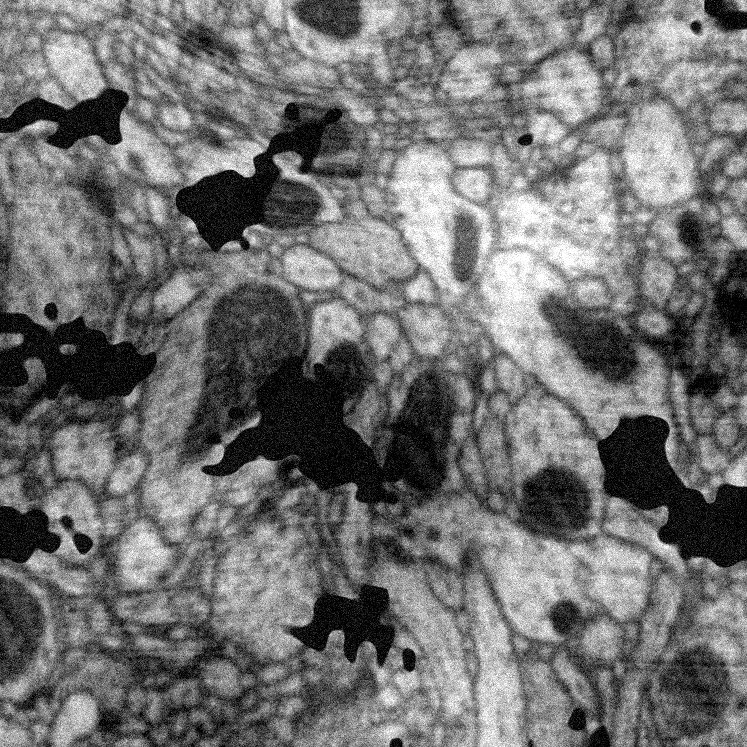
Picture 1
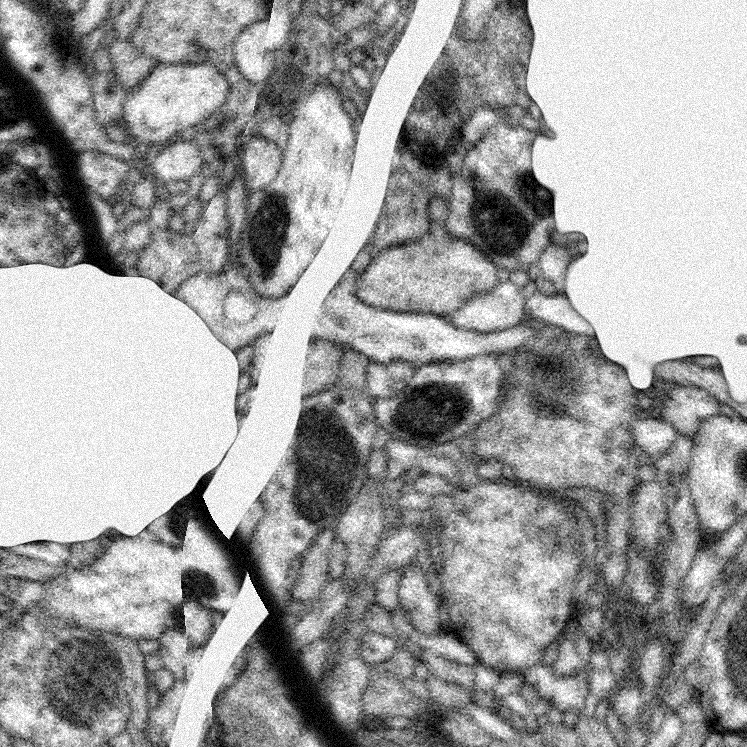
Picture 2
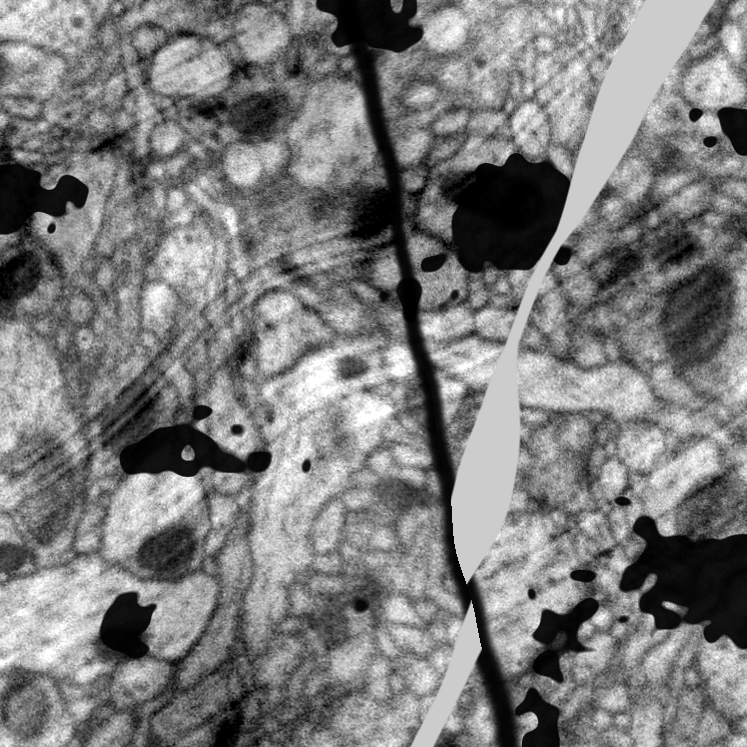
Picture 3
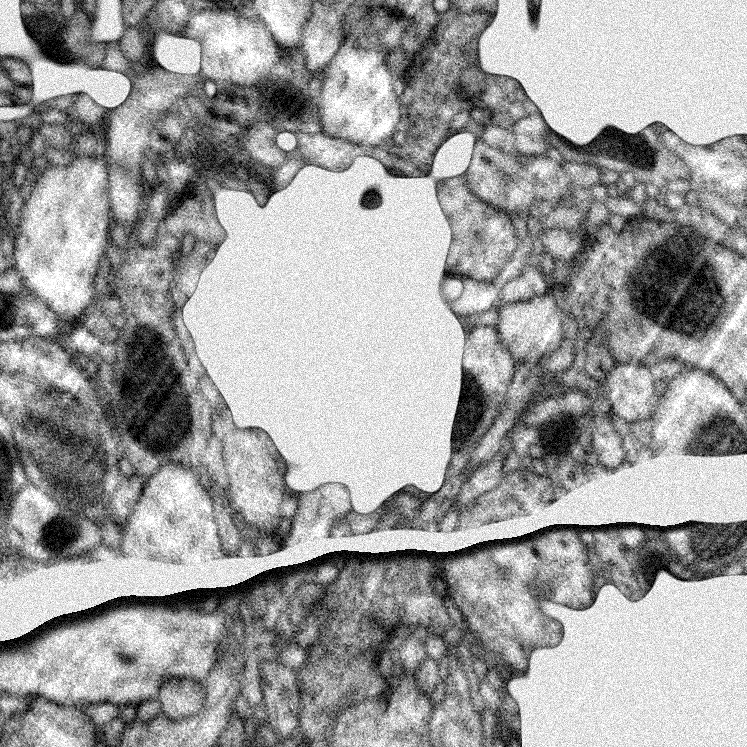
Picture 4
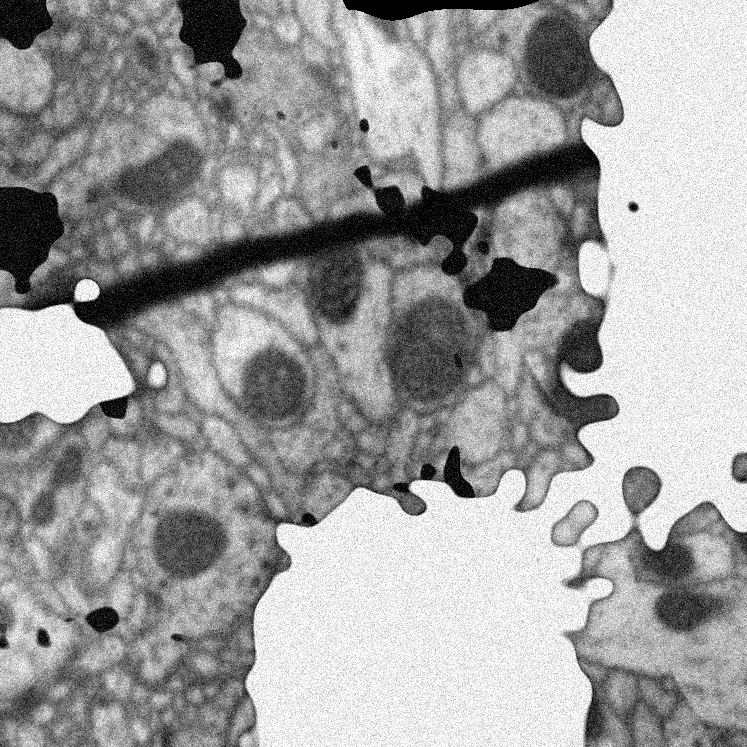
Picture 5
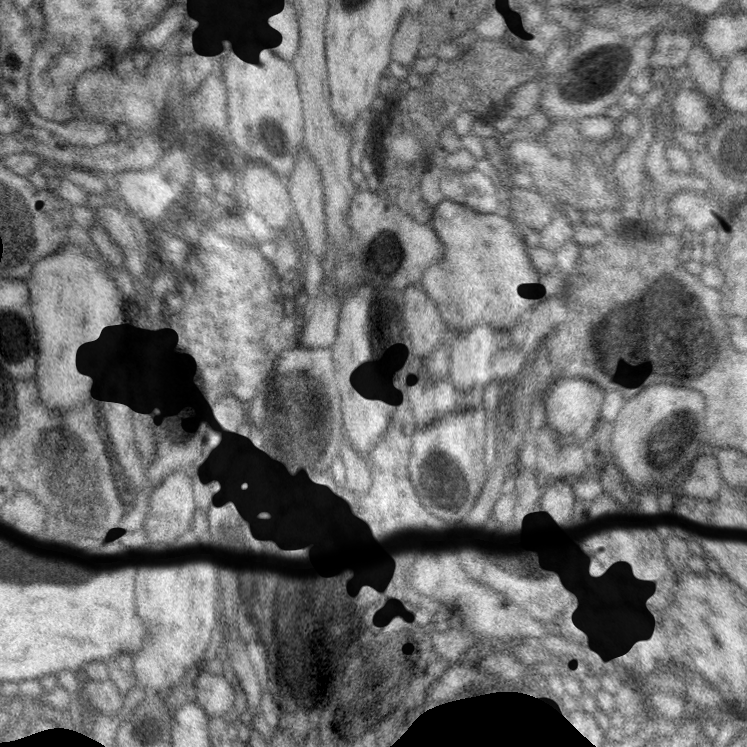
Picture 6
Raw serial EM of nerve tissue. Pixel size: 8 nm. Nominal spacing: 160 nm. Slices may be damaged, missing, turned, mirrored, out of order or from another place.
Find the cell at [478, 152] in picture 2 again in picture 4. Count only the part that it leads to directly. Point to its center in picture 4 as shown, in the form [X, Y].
[508, 184]

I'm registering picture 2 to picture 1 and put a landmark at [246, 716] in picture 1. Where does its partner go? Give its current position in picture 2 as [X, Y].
[526, 732]

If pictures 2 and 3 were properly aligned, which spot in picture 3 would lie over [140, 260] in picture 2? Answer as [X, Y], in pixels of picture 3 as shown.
[142, 201]

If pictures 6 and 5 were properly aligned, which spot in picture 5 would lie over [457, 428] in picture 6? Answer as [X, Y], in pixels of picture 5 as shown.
[242, 333]

